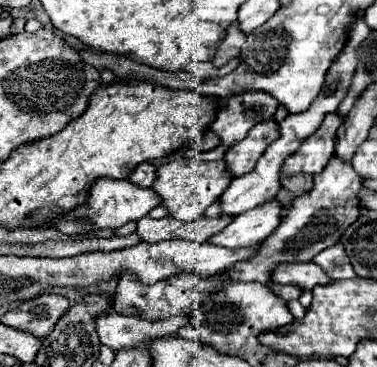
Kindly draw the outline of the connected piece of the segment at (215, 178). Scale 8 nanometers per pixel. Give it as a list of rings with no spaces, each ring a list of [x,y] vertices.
[[[175,158],[157,168],[157,178],[153,182],[153,192],[161,198],[161,206],[169,210],[171,218],[181,222],[193,222],[205,214],[205,210],[221,198],[225,188],[229,188],[231,178],[225,178],[225,162],[203,162],[195,158]]]

